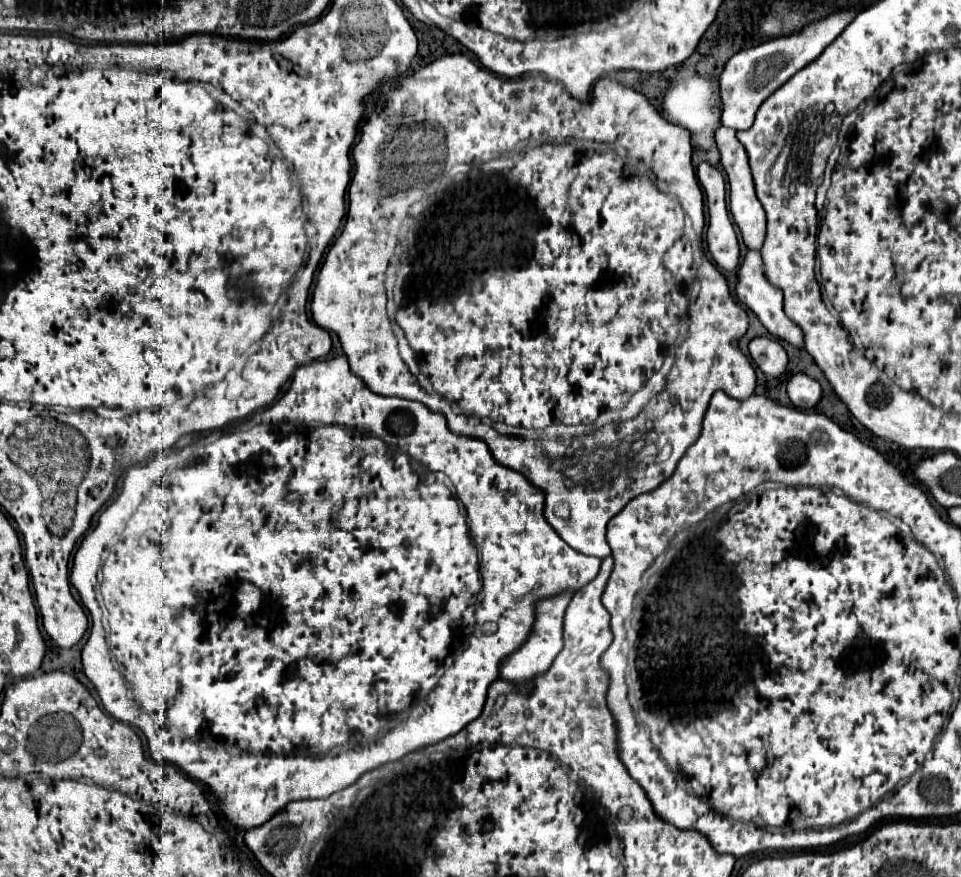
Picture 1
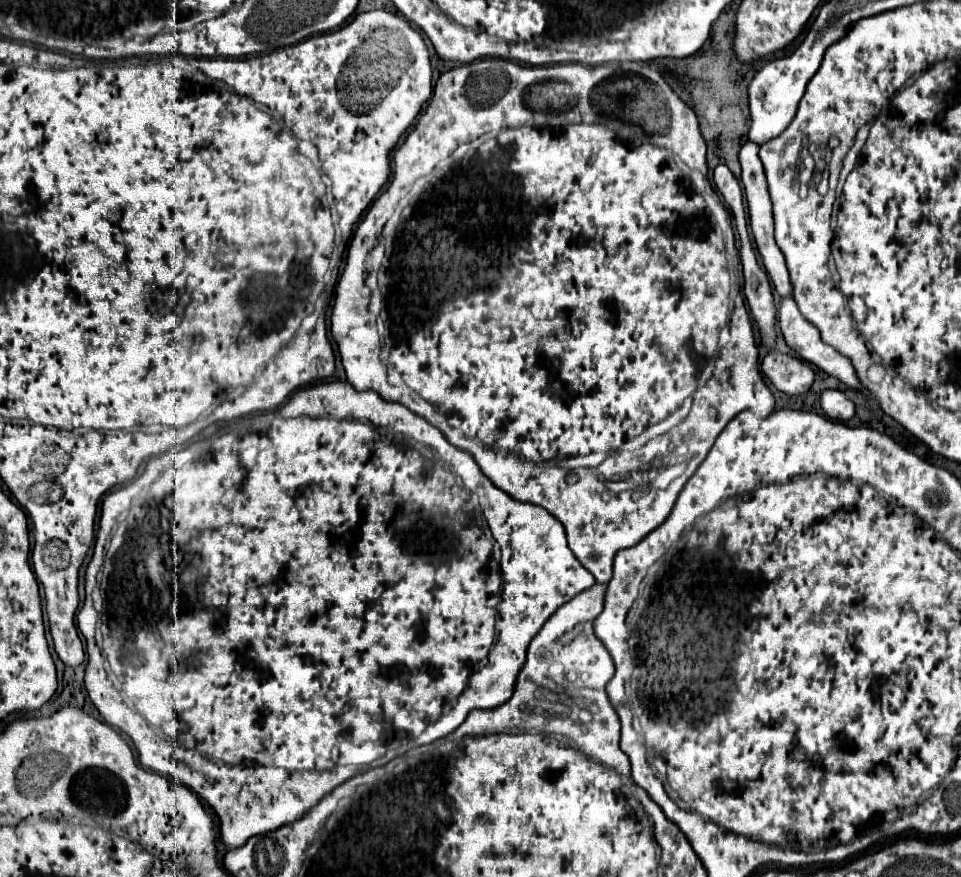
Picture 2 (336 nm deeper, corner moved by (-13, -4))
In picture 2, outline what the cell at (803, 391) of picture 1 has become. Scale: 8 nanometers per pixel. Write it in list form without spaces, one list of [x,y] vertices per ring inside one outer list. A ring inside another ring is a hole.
[[[827,389],[819,397],[823,413],[833,421],[847,421],[855,415],[855,405],[845,397],[843,391]]]

